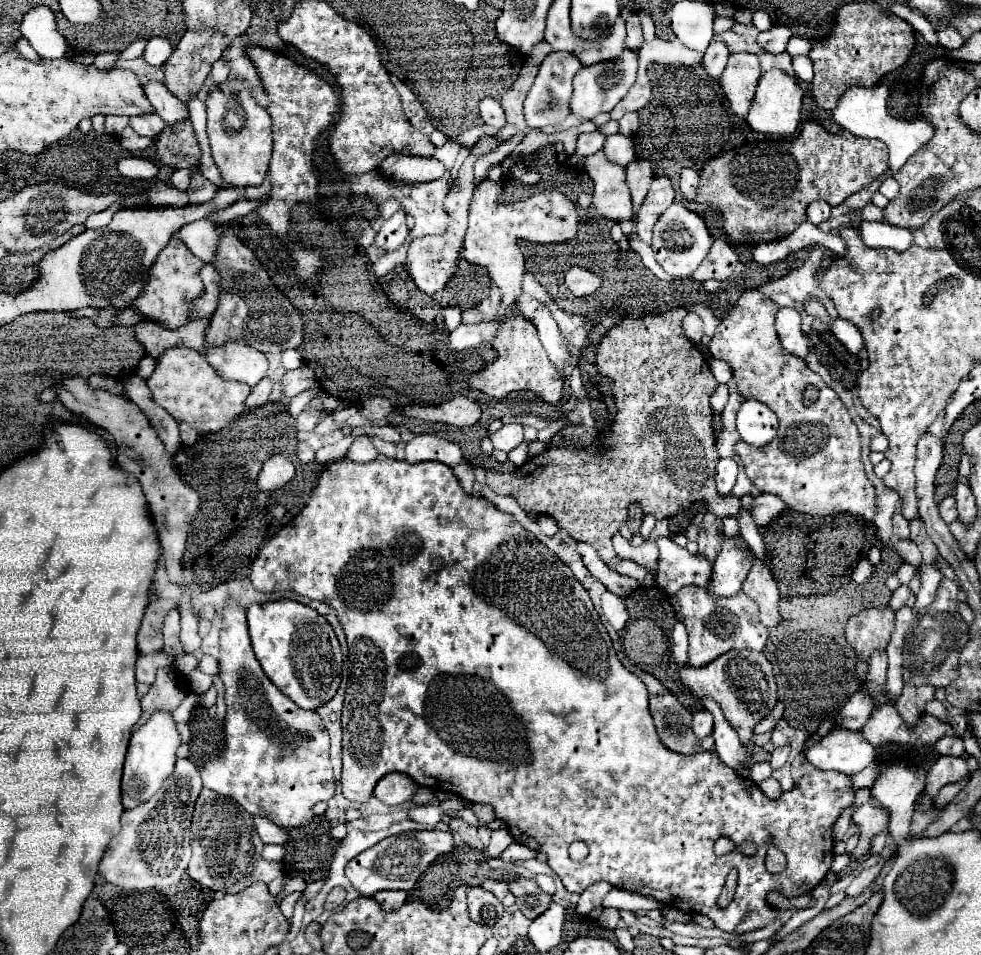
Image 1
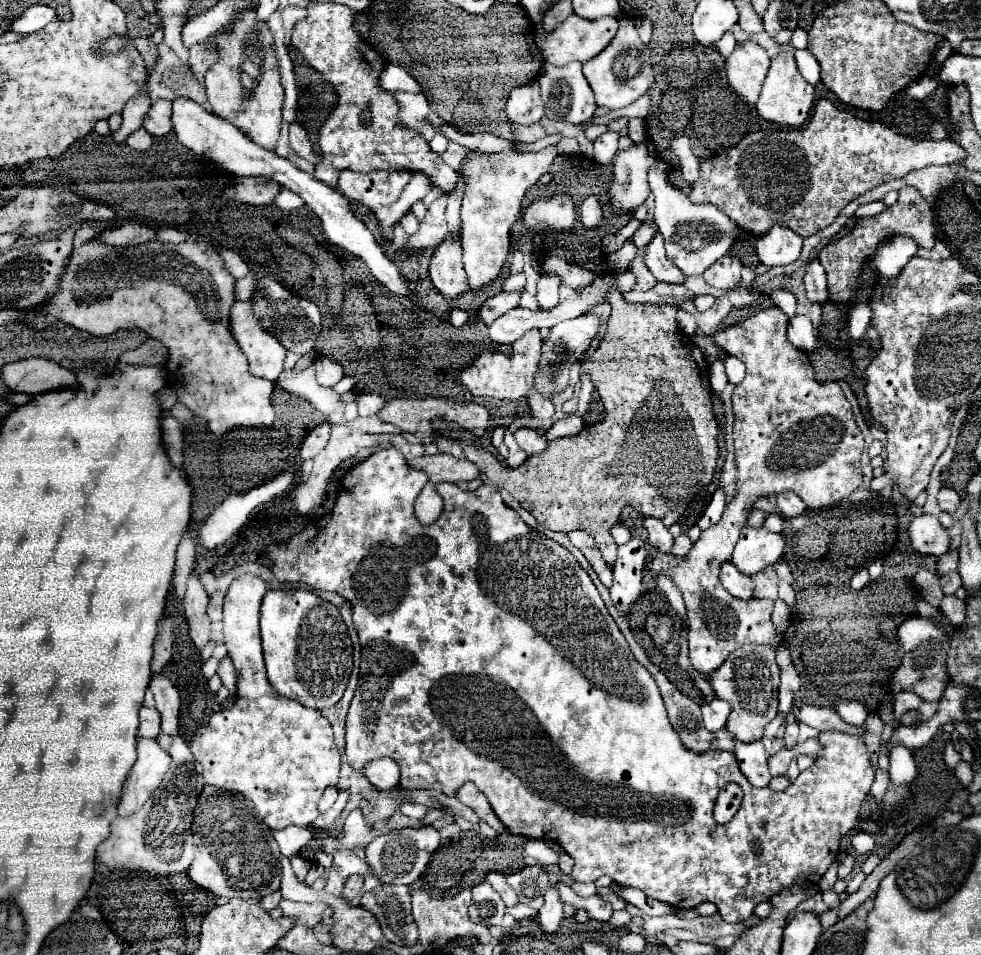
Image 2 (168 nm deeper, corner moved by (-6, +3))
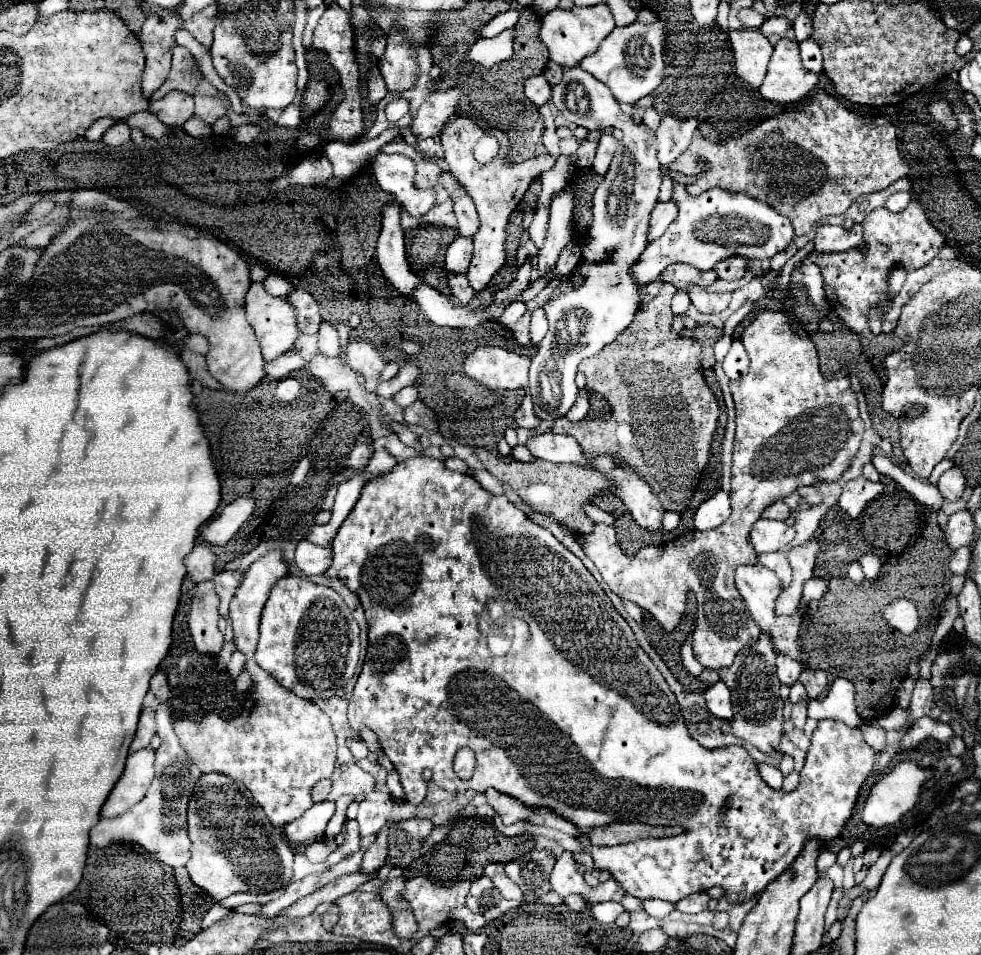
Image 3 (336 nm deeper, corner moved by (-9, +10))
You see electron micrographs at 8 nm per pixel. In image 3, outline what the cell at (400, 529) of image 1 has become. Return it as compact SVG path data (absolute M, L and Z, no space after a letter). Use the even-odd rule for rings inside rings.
M418 455L418 457L414 457L414 459L406 459L406 461L400 461L400 463L398 463L398 465L396 465L396 467L394 467L394 469L392 469L392 471L388 471L388 473L384 473L384 475L378 475L378 477L374 477L374 479L370 479L370 481L368 481L368 483L366 483L366 485L364 485L364 487L362 487L362 493L360 493L360 497L358 497L358 501L356 501L356 505L354 505L354 509L352 509L352 511L350 511L350 515L348 515L348 517L346 517L346 519L344 519L344 523L342 523L342 525L340 525L340 529L338 529L338 533L336 533L336 537L334 537L334 541L332 541L332 565L330 565L330 567L328 567L328 569L326 569L326 573L324 573L324 575L326 575L326 577L330 577L330 579L340 579L340 581L344 581L344 583L346 583L346 585L348 585L348 589L352 589L352 591L356 591L356 595L358 595L358 599L360 599L360 603L362 603L362 607L364 607L364 613L366 613L366 621L368 621L368 653L366 653L366 661L364 661L364 665L362 665L362 673L360 673L360 677L358 677L358 681L356 681L356 687L354 687L354 691L352 691L352 697L350 697L350 703L348 703L348 723L350 723L350 727L352 727L352 729L354 729L354 733L356 733L356 735L360 735L360 733L362 733L362 729L364 729L364 727L366 727L366 729L370 729L370 731L374 731L374 733L376 733L376 735L378 735L378 741L380 741L380 747L382 747L382 751L384 751L384 753L386 753L386 755L388 755L388 759L390 759L390 761L392 761L392 763L394 763L394 767L396 767L396 771L398 771L398 775L400 775L400 781L402 781L402 787L404 787L404 793L406 793L406 795L408 795L408 803L422 803L422 801L424 801L424 793L426 793L426 781L424 781L424 779L422 779L422 777L420 777L420 775L422 775L422 771L424 771L424 769L430 769L430 771L432 771L432 773L434 773L434 781L436 781L436 785L438 785L438 787L442 787L442 789L446 789L446 791L450 791L450 793L454 793L454 795L456 795L456 793L460 793L460 791L466 791L466 789L474 789L474 791L480 791L480 793L482 793L482 791L486 791L486 789L488 789L488 787L494 787L494 789L496 789L496 791L500 791L500 793L504 793L504 795L510 795L510 797L514 797L514 799L518 799L518 801L520 801L520 803L524 803L524 805L526 805L526 807L532 807L532 809L540 809L540 807L546 807L546 809L552 809L552 811L554 811L554 813L556 813L556 815L560 815L560 817L564 817L564 819L566 819L566 821L570 821L570 823L572 823L572 825L574 825L574 827L576 827L576 829L578 829L578 831L580 831L580 833L578 833L578 837L576 837L576 839L578 839L578 843L580 843L580 845L582 845L582 847L584 847L584 849L586 849L586 851L588 851L588 853L590 853L590 855L592 855L592 861L594 861L594 869L596 869L596 871L610 871L610 875L612 875L612 877L614 877L614 879L616 879L616 881L618 881L618 883L620 883L620 885L622 885L622 889L624 889L624 891L626 891L626 893L630 893L630 895L634 895L634 897L638 897L638 899L664 899L664 901L670 901L670 903L678 903L678 901L680 901L680 899L684 899L684 897L688 897L688 895L692 895L692 893L698 893L698 891L708 891L708 889L710 889L710 887L722 887L722 889L724 889L724 891L726 891L726 901L728 901L728 903L734 903L734 905L740 905L740 903L746 903L746 901L750 901L750 899L752 899L752 897L758 897L758 895L760 895L760 893L762 893L762 891L764 891L764 889L766 889L766 885L768 885L768 883L770 883L770 881L774 881L774 879L776 879L776 877L780 877L780 875L782 875L782 873L784 873L784 871L786 871L786 869L788 869L788 867L790 867L790 865L792 865L792 863L794 863L794 861L796 861L796 857L798 857L798 855L800 855L800 853L802 853L802 849L804 849L804 845L806 845L806 841L808 841L808 839L818 839L818 841L822 841L822 843L826 843L826 841L832 841L832 839L834 839L834 837L838 837L838 835L840 835L840 833L842 833L842 831L844 831L844 827L846 827L846 823L848 823L848 821L850 821L850 817L852 817L852 811L854 811L854 805L856 805L856 799L858 799L858 793L860 793L860 787L862 787L862 785L864 785L864 781L866 781L866 777L870 777L870 775L872 775L872 771L874 771L874 765L876 765L876 755L878 755L878 753L876 753L876 751L874 751L874 749L872 749L872 747L870 747L870 745L868 745L868 743L866 743L866 741L864 741L864 735L862 735L862 731L860 731L860 729L858 729L858 727L848 727L848 725L844 725L844 723L840 723L840 721L830 721L830 719L824 719L824 721L818 721L818 727L816 727L816 729L814 729L814 735L812 735L812 745L810 745L810 749L808 749L808 755L806 755L806 763L804 763L804 769L802 769L802 771L800 771L800 777L802 777L802 779L800 779L800 785L798 785L798 789L794 789L794 791L792 791L792 793L786 793L786 791L782 791L782 789L780 789L780 791L778 791L778 789L770 789L770 787L768 787L768 785L766 785L766 783L764 783L764 781L762 781L762 777L760 777L760 773L758 773L758 769L756 769L756 763L754 763L754 759L752 759L752 757L750 757L750 753L748 753L748 751L746 751L746 749L744 749L744 747L736 747L736 745L732 745L732 747L720 747L720 749L712 749L712 751L708 751L708 749L704 749L704 747L702 747L702 745L698 745L698 743L696 743L696 741L694 741L694 739L692 739L692 737L690 737L690 733L688 733L688 729L686 729L686 725L684 725L684 724L685 724L685 723L684 723L684 721L682 721L682 715L680 715L680 709L678 709L678 703L676 703L676 697L674 697L674 693L672 693L672 691L670 691L670 687L668 687L668 683L666 683L666 681L664 681L664 677L662 677L662 675L660 675L660 671L658 671L658 669L656 669L656 665L654 665L654 663L652 663L652 661L650 661L650 657L648 657L648 655L646 655L646 653L644 653L644 649L642 649L642 647L640 647L640 645L638 645L638 641L636 641L636 637L634 637L634 633L632 633L632 629L630 629L630 627L628 627L628 623L626 623L626 621L624 621L624 617L622 617L622 615L620 615L620 613L618 613L618 611L616 611L616 609L614 609L614 605L612 605L612 603L610 603L610 599L608 599L608 597L606 597L606 593L604 593L604 591L602 591L602 587L600 587L600 585L598 585L598 581L596 581L596 579L594 579L594 577L592 577L592 573L590 573L590 571L588 571L588 569L586 569L586 567L584 567L584 563L582 563L582 561L580 561L580 559L578 559L578 557L576 557L576 555L574 555L574 553L570 553L570 551L568 551L568 549L566 549L566 547L564 547L564 545L562 545L562 543L560 543L560 541L558 541L558 539L556 539L556 537L554 537L554 535L552 535L552 533L550 533L550 531L548 531L548 529L544 529L544 527L540 527L540 525L536 525L536 523L534 523L534 521L530 521L530 519L528 519L528 517L526 517L526 515L524 515L524 511L520 511L520 509L518 509L518 507L516 507L516 505L512 505L512 503L510 503L510 501L508 501L508 497L506 497L506 495L492 495L492 493L488 493L488 491L486 491L486 489L482 489L482 487L480 487L480 485L478 485L478 481L476 481L476 479L474 479L474 477L470 477L470 475L464 475L464 473L458 473L458 471L452 471L452 469L448 469L448 467L446 467L446 465L444 465L444 463L442 463L442 461L440 461L440 459L432 459L432 457L426 457L426 455ZM474 529L482 529L482 569L480 569L480 549L478 549L478 545L476 545L476 537L474 537ZM586 669L598 669L598 681L596 681L596 679L594 679L594 677L592 677L592 675L590 675L590 673L588 673L588 671L586 671ZM462 747L468 747L468 749L472 749L472 751L474 751L474 753L476 753L476 769L474 769L474 777L472 777L472 779L470 779L470 781L462 781L462 779L458 779L458 777L456 777L456 773L454 773L454 767L452 767L452 763L454 763L454 755L456 755L456 751L458 751L458 749L462 749ZM724 801L726 801L726 803L728 803L728 813L726 813L726 817L720 817L720 815L718 815L718 811L720 811L720 807L722 807L722 805L724 805ZM626 821L628 821L628 823L636 823L636 821L638 821L638 823L652 823L652 825L678 825L678 827L684 827L684 833L680 833L680 835L676 835L676 837L668 837L668 839L650 839L650 841L636 841L636 843L630 843L630 844L623 844L623 846L612 846L612 847L600 847L600 846L599 846L599 847L596 847L596 845L592 845L592 843L590 843L590 837L588 837L588 833L590 833L590 831L592 831L592 829L596 829L596 827L608 827L608 825L612 825L612 823L626 823Z

